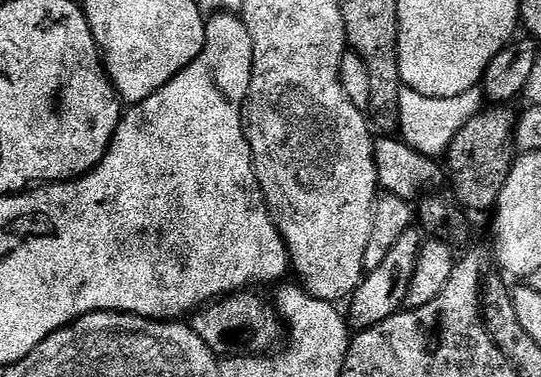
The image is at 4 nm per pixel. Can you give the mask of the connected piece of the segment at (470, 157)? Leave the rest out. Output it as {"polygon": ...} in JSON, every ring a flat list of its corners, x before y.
{"polygon":[[510,106,487,107,473,116,450,144,448,159,454,174,452,192,463,209,493,209,498,203,516,159,514,127,518,125,518,116,512,109]]}

